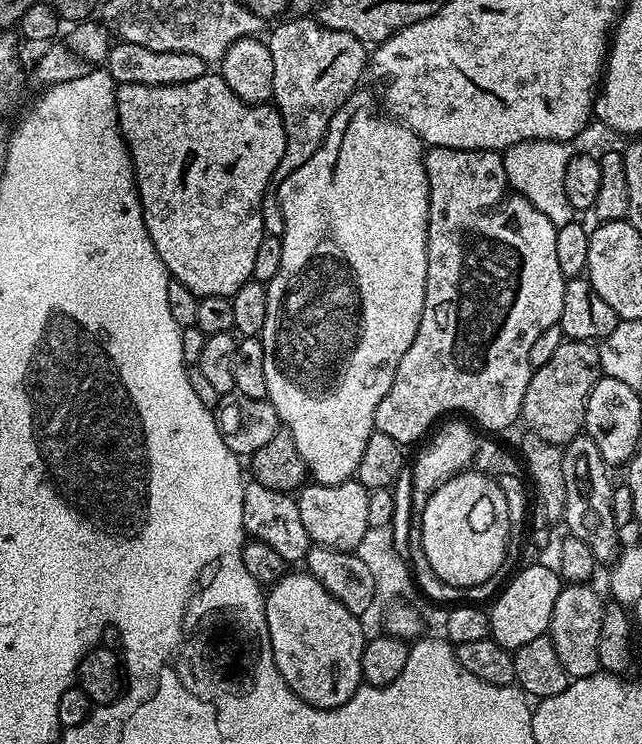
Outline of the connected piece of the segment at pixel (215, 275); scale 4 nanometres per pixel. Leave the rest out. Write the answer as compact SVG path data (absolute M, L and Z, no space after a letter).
M205 74L202 78L194 78L194 82L185 84L122 84L116 89L116 113L120 124L120 133L128 144L132 154L132 164L136 168L136 188L140 191L140 205L144 207L144 225L153 246L158 250L162 262L169 273L180 280L197 296L231 297L240 287L253 279L254 260L258 258L258 248L266 235L264 229L264 212L260 207L264 204L264 191L275 172L281 171L280 163L286 154L288 135L284 129L284 119L280 117L280 109L268 104L247 104L224 81L219 74Z

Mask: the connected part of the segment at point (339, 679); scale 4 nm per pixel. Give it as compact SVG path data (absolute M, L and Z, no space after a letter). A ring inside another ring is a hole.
M301 570L301 572L289 571L275 584L267 589L266 599L264 602L265 619L266 619L266 638L270 643L270 654L275 661L278 661L280 666L280 675L288 687L296 691L297 696L301 696L304 703L311 704L313 708L337 708L342 706L350 697L357 692L362 686L364 675L362 674L362 654L364 653L364 645L366 643L366 635L364 636L364 628L360 625L361 617L350 611L345 604L340 602L338 598L328 592L326 586L316 579L311 572Z

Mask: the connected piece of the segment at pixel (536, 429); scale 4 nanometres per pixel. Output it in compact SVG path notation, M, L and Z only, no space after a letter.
M565 339L563 344L554 350L554 358L546 362L542 367L535 369L530 378L530 386L526 386L526 398L524 399L523 419L528 419L528 424L533 433L544 440L557 446L563 446L575 436L581 435L586 418L588 399L594 390L596 383L600 381L600 349L590 340Z

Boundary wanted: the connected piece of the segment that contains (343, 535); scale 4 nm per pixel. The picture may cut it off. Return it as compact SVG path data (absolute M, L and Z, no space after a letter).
M355 478L344 480L341 484L305 483L299 489L298 503L302 514L302 524L306 526L309 541L327 548L338 548L343 552L359 549L359 544L370 535L368 493L369 489Z

